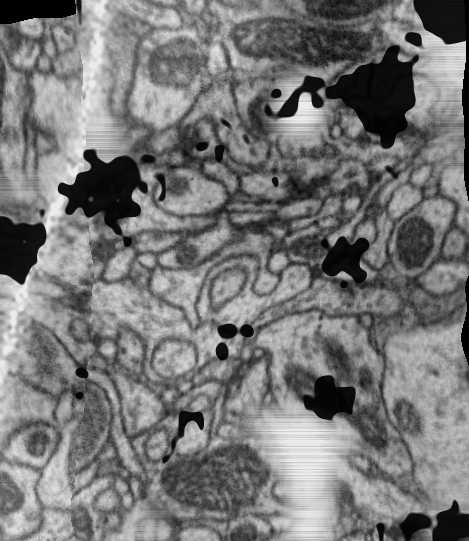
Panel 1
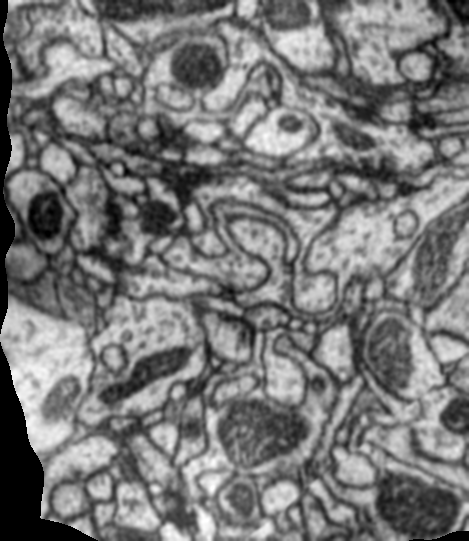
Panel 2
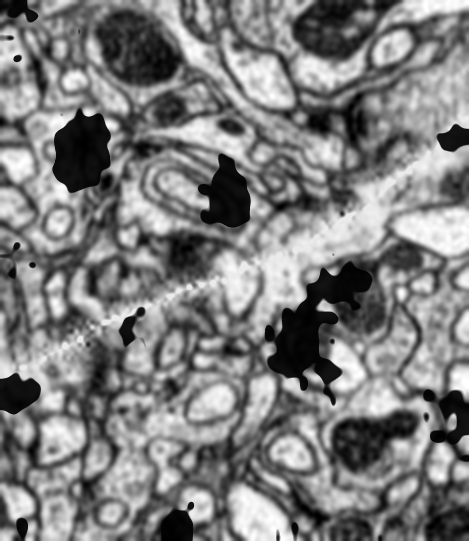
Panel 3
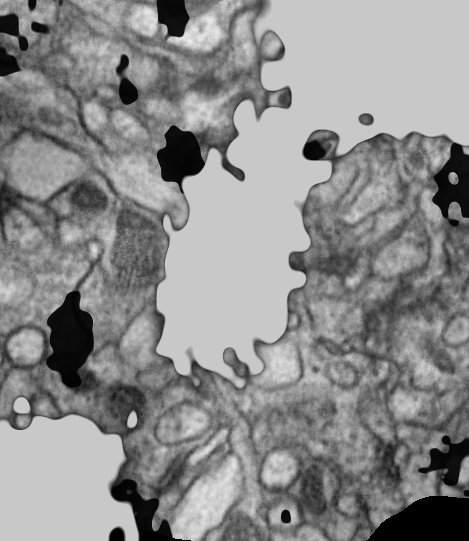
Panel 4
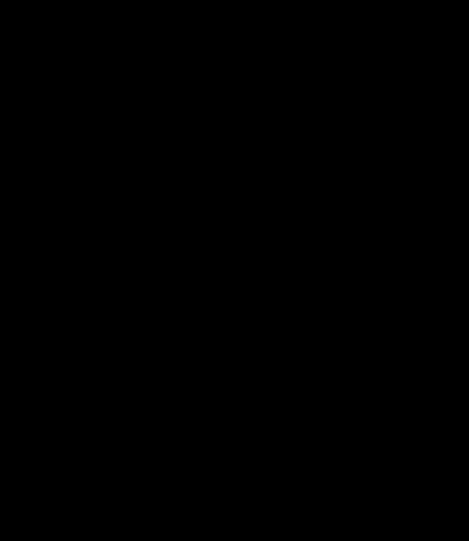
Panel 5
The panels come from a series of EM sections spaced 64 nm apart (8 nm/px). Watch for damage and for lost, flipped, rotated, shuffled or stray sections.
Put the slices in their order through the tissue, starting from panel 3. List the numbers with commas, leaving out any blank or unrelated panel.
3, 4, 2, 1

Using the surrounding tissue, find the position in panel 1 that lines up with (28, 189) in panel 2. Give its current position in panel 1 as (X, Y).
(432, 217)

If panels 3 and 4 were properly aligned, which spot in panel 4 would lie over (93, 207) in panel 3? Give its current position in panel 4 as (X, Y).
(429, 182)

